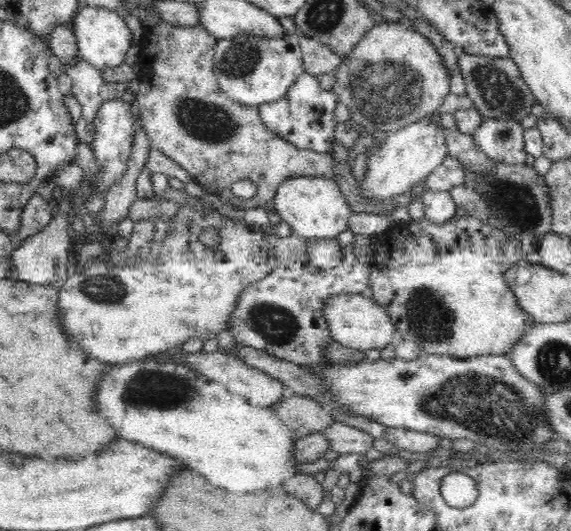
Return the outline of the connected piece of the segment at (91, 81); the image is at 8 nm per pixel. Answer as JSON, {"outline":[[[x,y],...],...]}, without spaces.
{"outline":[[[79,59],[77,65],[71,68],[65,73],[73,79],[71,93],[82,105],[81,119],[76,123],[77,134],[81,143],[91,146],[97,140],[95,121],[104,102],[100,96],[103,83],[102,71],[83,59]]]}

